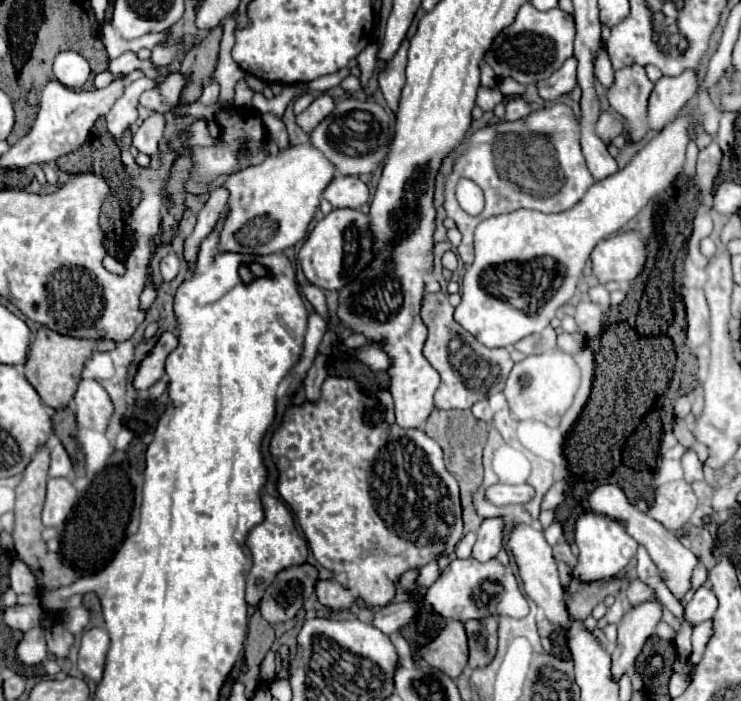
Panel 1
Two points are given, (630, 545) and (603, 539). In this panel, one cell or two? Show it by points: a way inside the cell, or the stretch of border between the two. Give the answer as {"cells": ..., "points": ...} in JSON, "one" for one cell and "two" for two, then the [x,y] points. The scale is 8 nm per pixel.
{"cells":"one","points":[[621,541]]}

